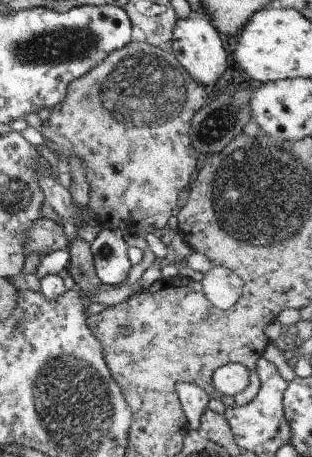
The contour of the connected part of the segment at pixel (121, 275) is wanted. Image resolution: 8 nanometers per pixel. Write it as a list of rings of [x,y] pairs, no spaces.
[[[102,229],[90,242],[95,274],[103,284],[117,287],[127,279],[132,265],[127,256],[128,246],[120,229]]]

